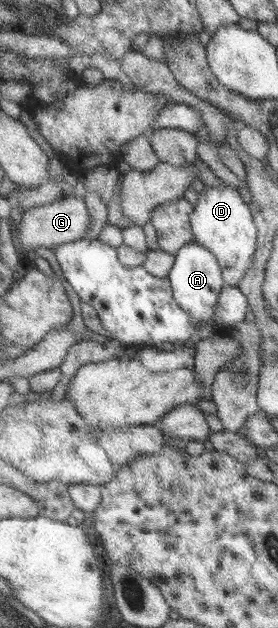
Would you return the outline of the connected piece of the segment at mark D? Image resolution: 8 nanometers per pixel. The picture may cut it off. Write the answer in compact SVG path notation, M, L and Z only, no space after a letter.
M230 185L201 187L198 202L189 219L195 242L212 251L218 258L222 266L222 281L226 285L237 287L246 270L252 266L253 254L257 248L257 227L249 204L244 202L238 190Z

